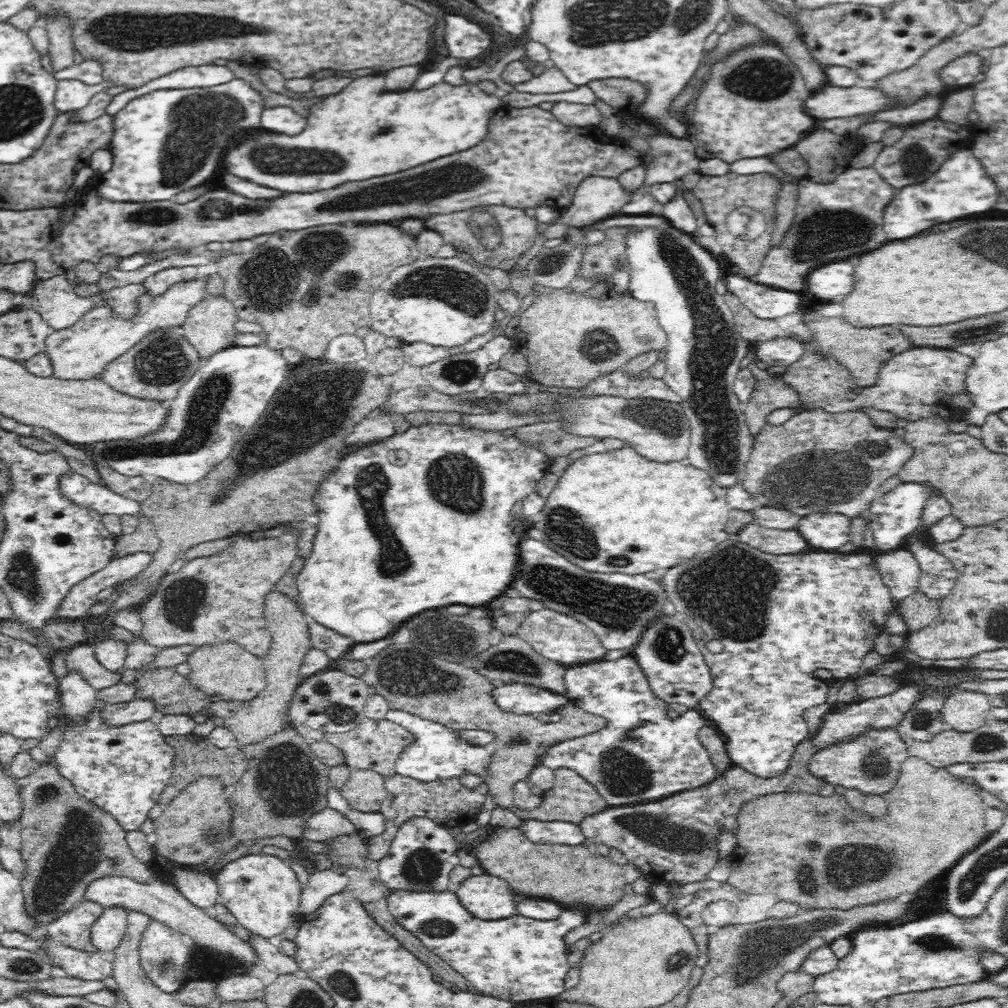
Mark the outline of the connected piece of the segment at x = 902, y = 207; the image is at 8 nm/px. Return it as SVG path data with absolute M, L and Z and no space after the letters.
M960 146L944 162L940 162L940 168L936 172L930 173L924 180L895 190L893 200L883 209L881 225L890 240L900 240L940 222L986 212L994 206L998 197L994 183L986 179L982 165L974 159L970 149Z

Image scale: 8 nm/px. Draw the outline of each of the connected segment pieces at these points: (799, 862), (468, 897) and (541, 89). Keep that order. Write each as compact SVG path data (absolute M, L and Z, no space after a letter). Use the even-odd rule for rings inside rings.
M907 756L906 760L899 765L899 776L892 788L882 795L885 800L885 812L878 817L872 817L863 811L854 810L848 807L848 804L842 797L836 793L828 796L814 794L813 792L776 792L766 795L758 796L757 798L750 798L742 802L740 808L744 808L744 804L756 804L758 808L748 808L748 814L740 814L740 809L735 815L734 828L731 830L734 833L736 843L746 852L750 864L760 864L754 868L734 868L730 867L730 874L727 883L739 891L744 891L748 894L763 894L766 892L773 892L783 900L790 900L805 908L822 908L822 909L839 909L846 910L852 907L874 904L880 900L897 897L900 892L908 890L914 892L918 888L924 888L932 878L944 874L950 866L956 864L956 860L960 860L966 852L970 852L976 848L979 843L982 843L990 834L985 825L985 804L979 795L979 791L968 783L959 781L956 776L953 776L945 768L938 768L928 764L925 760L918 757Z
M472 875L454 887L462 904L482 920L502 920L518 914L516 890L500 876Z
M555 66L551 69L544 69L542 73L528 82L518 82L516 84L515 82L509 82L509 80L505 81L511 84L515 91L530 94L554 94L554 92L570 92L570 90L578 88Z

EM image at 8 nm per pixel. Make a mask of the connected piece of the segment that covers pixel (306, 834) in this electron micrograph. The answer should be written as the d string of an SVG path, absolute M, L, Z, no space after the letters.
M330 809L316 812L306 820L306 826L300 832L300 839L320 841L336 834L345 834L352 832L356 826L350 820L346 819L340 812Z

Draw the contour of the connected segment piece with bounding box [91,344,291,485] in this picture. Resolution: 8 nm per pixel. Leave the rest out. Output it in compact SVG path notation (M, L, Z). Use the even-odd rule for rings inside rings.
M264 344L259 347L230 347L215 352L198 364L196 372L176 390L176 396L166 404L166 416L156 430L138 438L96 442L92 446L91 460L96 466L110 466L125 476L164 478L178 485L200 482L214 471L218 463L230 456L234 444L256 424L262 410L268 406L270 396L276 392L290 368L279 351L270 350Z

